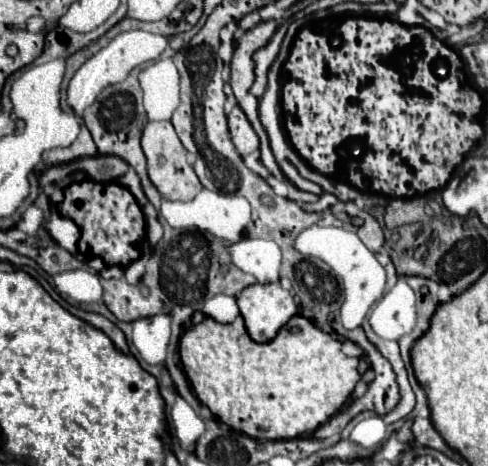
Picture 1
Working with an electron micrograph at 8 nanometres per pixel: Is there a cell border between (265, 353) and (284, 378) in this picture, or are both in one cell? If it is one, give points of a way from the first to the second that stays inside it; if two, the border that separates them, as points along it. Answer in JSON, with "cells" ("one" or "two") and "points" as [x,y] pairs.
{"cells":"one","points":[[279,378]]}

